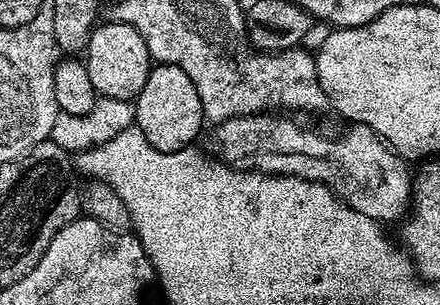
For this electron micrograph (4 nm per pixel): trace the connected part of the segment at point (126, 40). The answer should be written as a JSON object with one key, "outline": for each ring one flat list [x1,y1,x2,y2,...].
{"outline":[[105,21,94,27,83,52,83,62,98,96,107,99,136,100,143,85,147,85,151,70,149,50,147,45,143,45,143,37,139,37,137,30,126,23]]}

